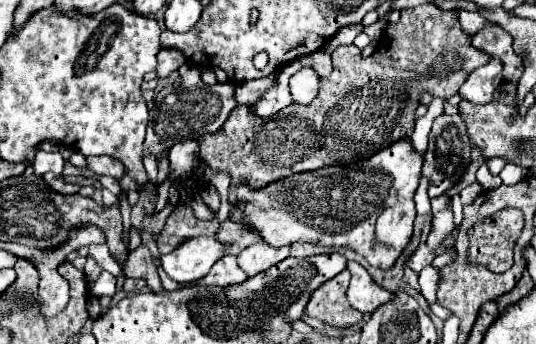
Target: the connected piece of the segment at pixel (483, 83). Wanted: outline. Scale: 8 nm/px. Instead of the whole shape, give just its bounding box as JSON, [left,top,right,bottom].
[459,58,503,104]

